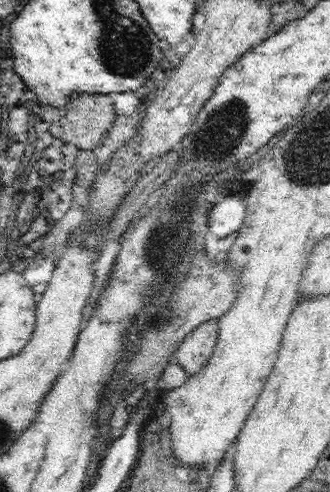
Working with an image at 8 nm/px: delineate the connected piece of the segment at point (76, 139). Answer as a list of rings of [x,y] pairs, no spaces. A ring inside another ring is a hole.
[[[80,93],[78,96],[69,97],[71,99],[60,108],[37,102],[38,118],[48,124],[49,131],[57,141],[73,144],[78,150],[87,151],[96,148],[102,142],[104,135],[112,128],[116,118],[114,103],[110,95]]]

